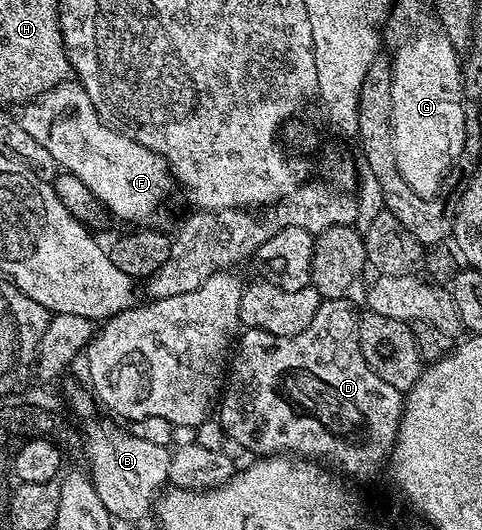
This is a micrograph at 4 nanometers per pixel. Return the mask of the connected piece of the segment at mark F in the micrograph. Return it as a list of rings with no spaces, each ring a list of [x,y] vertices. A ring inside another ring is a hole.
[[[77,80],[65,81],[25,102],[17,110],[16,120],[47,149],[59,170],[76,175],[95,202],[107,205],[122,221],[154,223],[162,204],[176,189],[174,175],[164,158],[105,125]]]

